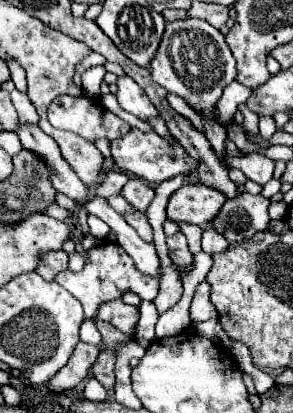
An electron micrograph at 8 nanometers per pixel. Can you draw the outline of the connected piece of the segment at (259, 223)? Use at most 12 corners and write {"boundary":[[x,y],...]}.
{"boundary":[[227,198],[211,228],[239,244],[267,230],[269,200]]}

